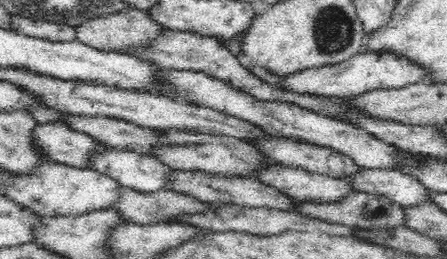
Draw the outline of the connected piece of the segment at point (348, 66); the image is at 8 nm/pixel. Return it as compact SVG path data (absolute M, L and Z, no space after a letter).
M363 50L347 61L330 66L310 67L289 75L280 75L277 79L279 79L279 87L292 94L343 98L371 90L405 87L407 84L423 81L425 75L427 75L426 71L409 63L409 60L402 55L391 53L377 55Z

